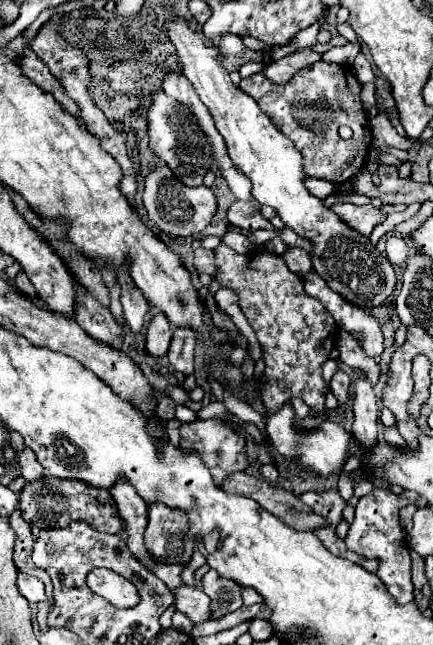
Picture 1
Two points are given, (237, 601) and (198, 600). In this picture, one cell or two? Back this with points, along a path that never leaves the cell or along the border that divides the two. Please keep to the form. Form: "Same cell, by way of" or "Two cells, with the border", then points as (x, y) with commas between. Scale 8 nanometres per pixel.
Two cells, with the border (200, 585), (203, 589), (203, 592), (206, 592), (207, 596), (211, 598), (211, 619)

